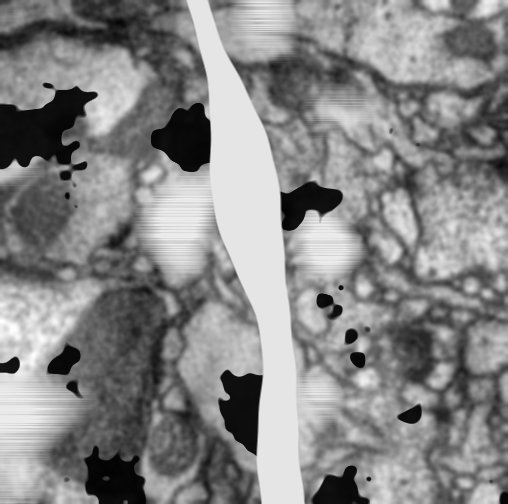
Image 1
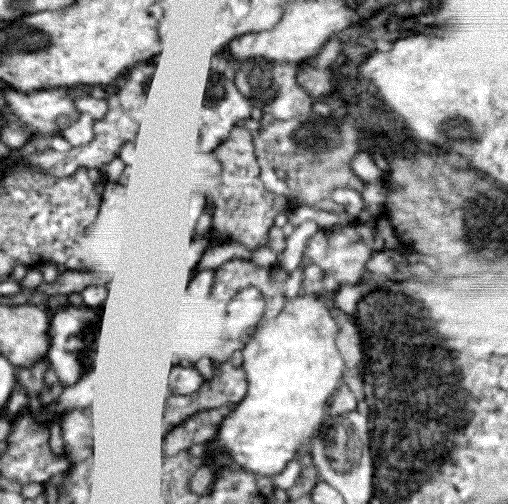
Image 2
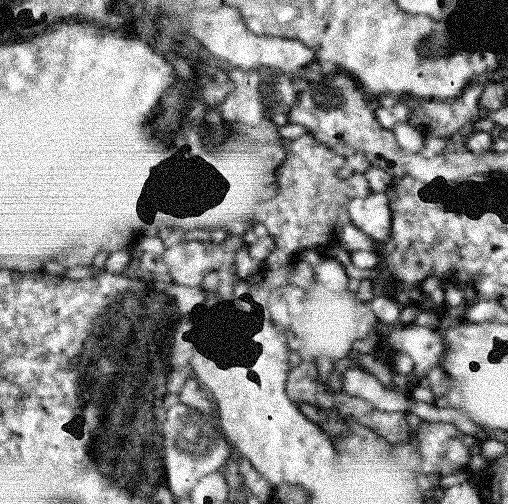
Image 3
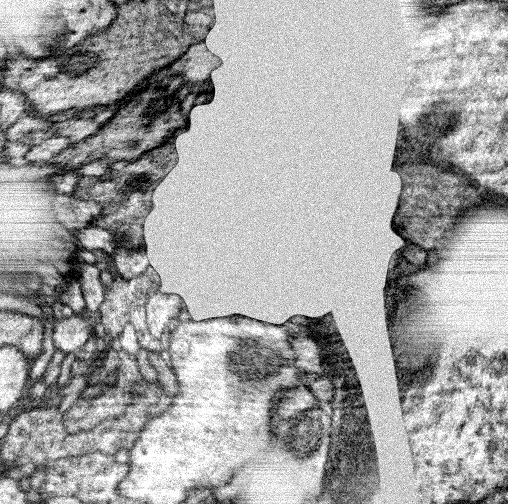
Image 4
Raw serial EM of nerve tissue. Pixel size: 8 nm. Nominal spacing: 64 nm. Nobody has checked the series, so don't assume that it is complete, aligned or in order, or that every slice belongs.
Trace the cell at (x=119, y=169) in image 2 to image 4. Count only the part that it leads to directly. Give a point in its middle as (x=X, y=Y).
(x=64, y=183)

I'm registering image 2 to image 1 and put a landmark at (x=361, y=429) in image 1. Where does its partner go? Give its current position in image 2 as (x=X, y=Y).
(x=197, y=427)

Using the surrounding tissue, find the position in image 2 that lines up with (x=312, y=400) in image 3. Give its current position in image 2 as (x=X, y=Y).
(x=221, y=398)

